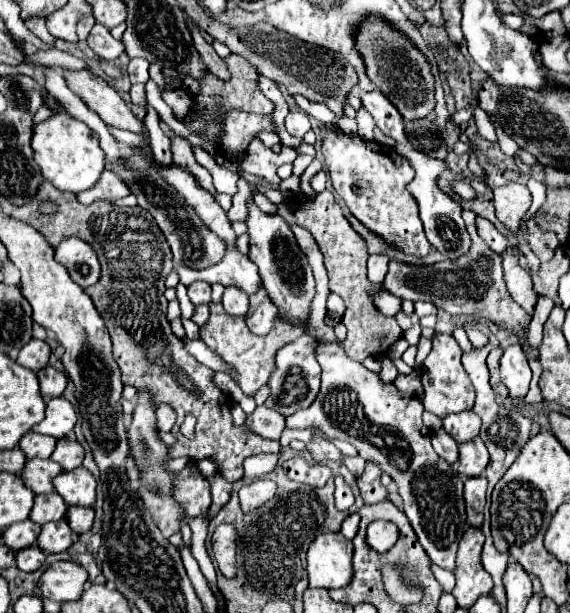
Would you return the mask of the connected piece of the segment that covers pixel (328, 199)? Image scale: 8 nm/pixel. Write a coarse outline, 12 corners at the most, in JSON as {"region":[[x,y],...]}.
{"region":[[328,190],[278,206],[314,236],[358,362],[402,336],[368,290],[366,244]]}

